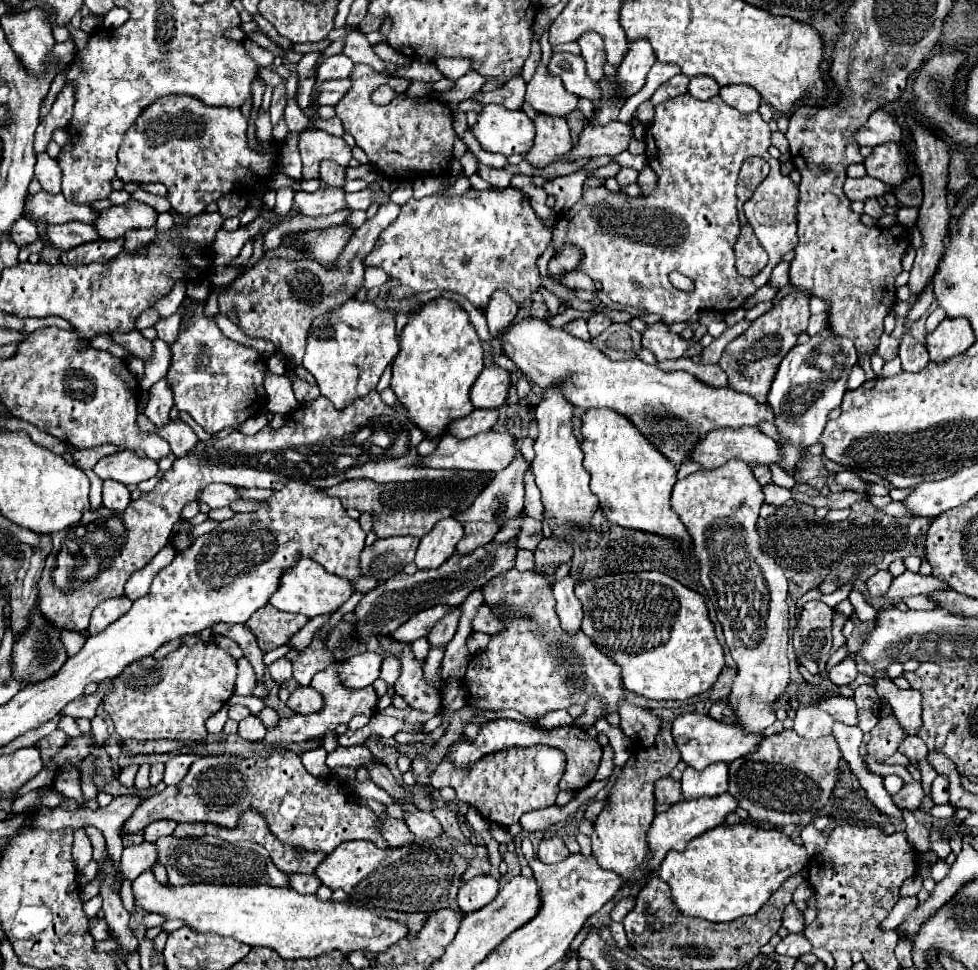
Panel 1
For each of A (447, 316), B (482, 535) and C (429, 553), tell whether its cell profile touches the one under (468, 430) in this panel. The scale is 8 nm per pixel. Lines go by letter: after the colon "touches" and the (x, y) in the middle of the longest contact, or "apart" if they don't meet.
A: touches (457, 418)
B: apart
C: apart

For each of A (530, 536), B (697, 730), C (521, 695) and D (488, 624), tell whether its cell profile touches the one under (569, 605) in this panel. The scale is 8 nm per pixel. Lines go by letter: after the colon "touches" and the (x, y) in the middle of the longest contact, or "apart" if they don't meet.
A: apart
B: apart
C: touches (559, 619)
D: apart

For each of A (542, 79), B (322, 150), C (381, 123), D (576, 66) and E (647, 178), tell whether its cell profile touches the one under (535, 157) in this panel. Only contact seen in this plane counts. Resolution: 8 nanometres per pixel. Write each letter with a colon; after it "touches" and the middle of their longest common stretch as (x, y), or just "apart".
A: touches (551, 114)
B: apart
C: apart
D: apart
E: apart

